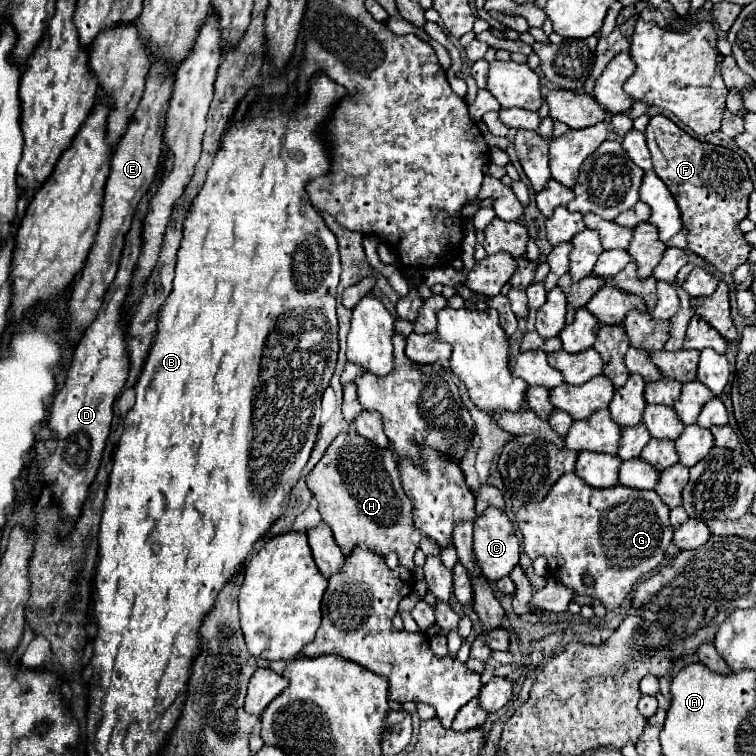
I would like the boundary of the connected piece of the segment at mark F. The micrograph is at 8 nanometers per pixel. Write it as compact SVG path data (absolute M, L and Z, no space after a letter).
M660 114L650 118L648 128L646 128L646 142L648 142L650 154L652 154L654 172L658 174L658 178L662 182L666 182L674 200L680 206L684 228L688 228L688 232L690 232L688 248L692 252L696 252L698 256L702 256L716 270L720 270L724 274L732 274L740 264L744 264L748 260L748 252L750 252L750 246L742 240L742 232L738 230L740 220L744 220L748 214L748 196L754 190L746 162L728 148L714 146L714 144L702 142L698 138L692 138L688 132L678 128L670 118L660 116Z

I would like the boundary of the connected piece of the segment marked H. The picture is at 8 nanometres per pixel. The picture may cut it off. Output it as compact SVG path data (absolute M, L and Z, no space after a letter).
M354 432L340 434L306 476L306 484L318 500L322 520L332 528L336 544L344 554L364 544L380 556L396 552L400 566L414 568L412 556L422 534L414 528L412 502L402 490L398 462L390 450L380 450Z

